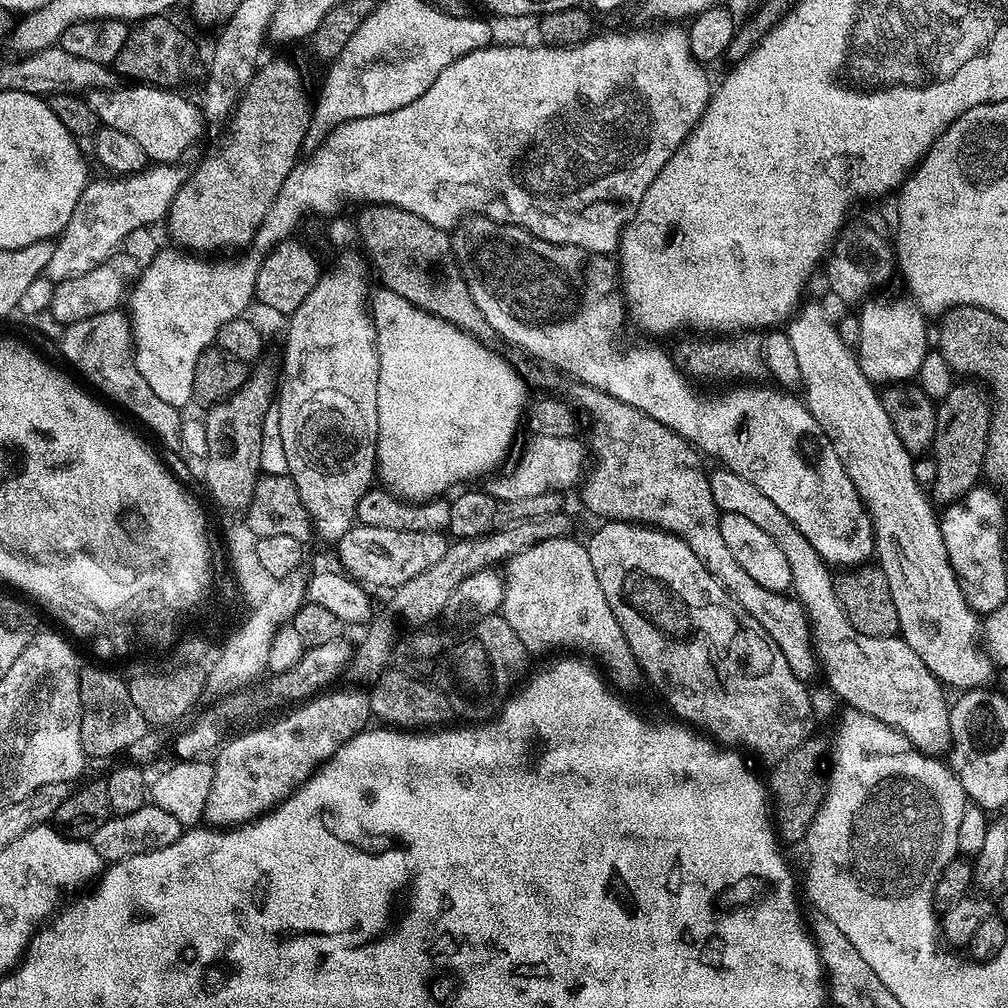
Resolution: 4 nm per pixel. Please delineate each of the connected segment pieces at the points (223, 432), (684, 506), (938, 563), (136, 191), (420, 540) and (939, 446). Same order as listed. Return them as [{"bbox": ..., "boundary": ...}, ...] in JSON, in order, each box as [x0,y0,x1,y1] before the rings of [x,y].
[{"bbox":[203,364,278,509],"boundary":[[[263,364],[256,366],[261,368],[253,367],[245,384],[233,396],[220,404],[211,405],[207,409],[208,416],[203,417],[209,443],[204,480],[208,483],[209,494],[217,500],[221,509],[247,509],[262,472],[262,426],[266,422],[266,414],[273,411],[278,396],[277,369]]]},{"bbox":[583,391,818,681],"boundary":[[[585,391],[584,400],[588,403],[590,411],[596,415],[600,425],[596,428],[596,437],[593,438],[591,447],[594,449],[594,456],[600,459],[600,465],[591,469],[590,475],[583,481],[584,504],[599,519],[604,522],[623,520],[629,524],[643,524],[655,526],[661,532],[669,532],[680,536],[694,554],[698,554],[698,562],[710,570],[712,577],[721,584],[726,592],[750,614],[763,628],[778,642],[778,650],[786,654],[786,660],[790,662],[790,668],[799,680],[811,681],[811,676],[818,672],[818,660],[814,655],[812,647],[812,633],[808,622],[808,615],[804,607],[795,595],[783,596],[783,591],[761,582],[753,573],[742,570],[739,555],[730,546],[726,546],[726,538],[722,538],[720,529],[720,518],[722,512],[716,507],[714,496],[711,494],[711,482],[709,473],[704,472],[704,464],[701,453],[683,436],[670,430],[662,422],[650,418],[642,410],[638,410],[629,404],[622,404],[613,396],[597,394],[595,391]]]},{"bbox":[786,303,994,690],"boundary":[[[819,303],[807,304],[786,324],[788,341],[790,346],[794,346],[795,357],[799,360],[802,399],[818,426],[822,426],[822,430],[830,438],[838,458],[842,458],[842,466],[850,482],[854,482],[862,502],[872,515],[872,535],[876,537],[874,556],[875,559],[880,559],[877,560],[878,567],[886,576],[892,576],[890,598],[894,598],[894,610],[898,610],[899,635],[910,646],[910,650],[914,650],[914,654],[918,654],[918,658],[926,662],[937,680],[949,689],[967,690],[987,685],[991,681],[988,679],[992,676],[994,665],[988,659],[987,653],[978,647],[977,617],[968,614],[964,620],[964,595],[948,561],[946,546],[940,533],[938,512],[935,512],[937,509],[926,495],[925,489],[914,480],[911,469],[914,457],[906,450],[906,446],[902,446],[898,434],[894,434],[894,426],[884,409],[881,393],[877,385],[871,384],[866,374],[862,374],[855,351],[848,348],[846,342],[842,342],[836,325],[827,320]]]},{"bbox":[43,166,182,284],"boundary":[[[149,166],[143,172],[127,178],[93,179],[82,190],[70,222],[55,241],[56,249],[43,275],[53,284],[66,278],[78,278],[86,270],[94,270],[123,245],[134,230],[152,228],[168,215],[174,194],[182,183],[182,172],[176,166]]]},{"bbox":[335,523,450,590],"boundary":[[[357,523],[335,545],[340,555],[339,567],[354,580],[369,589],[394,590],[402,582],[410,582],[414,574],[422,574],[434,562],[441,561],[450,540],[444,532],[415,532],[414,530],[382,530],[378,526]]]},{"bbox":[930,383,991,505],"boundary":[[[953,383],[950,394],[946,394],[946,398],[939,401],[936,409],[936,433],[932,443],[938,478],[934,478],[934,486],[930,490],[931,499],[937,505],[950,505],[977,487],[979,480],[976,479],[981,479],[984,470],[984,455],[988,449],[988,426],[991,419],[990,396],[979,383]]]}]

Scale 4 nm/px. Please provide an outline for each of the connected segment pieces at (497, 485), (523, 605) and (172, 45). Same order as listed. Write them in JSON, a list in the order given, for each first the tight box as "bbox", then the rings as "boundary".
[{"bbox":[486,436,590,501],"boundary":[[[536,436],[528,444],[528,449],[520,456],[520,461],[516,464],[513,472],[508,472],[505,476],[497,475],[497,480],[489,479],[486,484],[487,491],[496,497],[497,501],[513,500],[514,498],[530,498],[537,494],[546,494],[553,490],[569,490],[581,483],[585,479],[586,469],[589,467],[588,456],[590,460],[590,452],[586,447],[584,449],[583,439],[574,436],[563,436],[562,438],[550,438],[549,436]]]},{"bbox":[500,534,636,688],"boundary":[[[568,534],[552,537],[508,557],[502,568],[504,601],[500,612],[505,624],[514,630],[514,634],[518,634],[522,646],[529,653],[556,652],[559,648],[569,648],[572,654],[585,652],[588,656],[600,656],[609,674],[616,679],[615,687],[628,688],[636,680],[636,659],[626,642],[626,634],[622,634],[622,626],[618,626],[618,618],[614,618],[614,610],[610,610],[610,602],[606,602],[606,594],[602,594],[602,586],[598,586],[598,574],[594,574],[594,562],[590,562],[587,543],[580,541],[579,544],[571,538]]]},{"bbox":[114,15,196,86],"boundary":[[[155,15],[133,23],[128,29],[128,37],[118,54],[114,71],[117,77],[128,82],[143,82],[153,86],[172,86],[188,72],[188,67],[196,60],[196,48],[192,40],[167,15]]]}]

